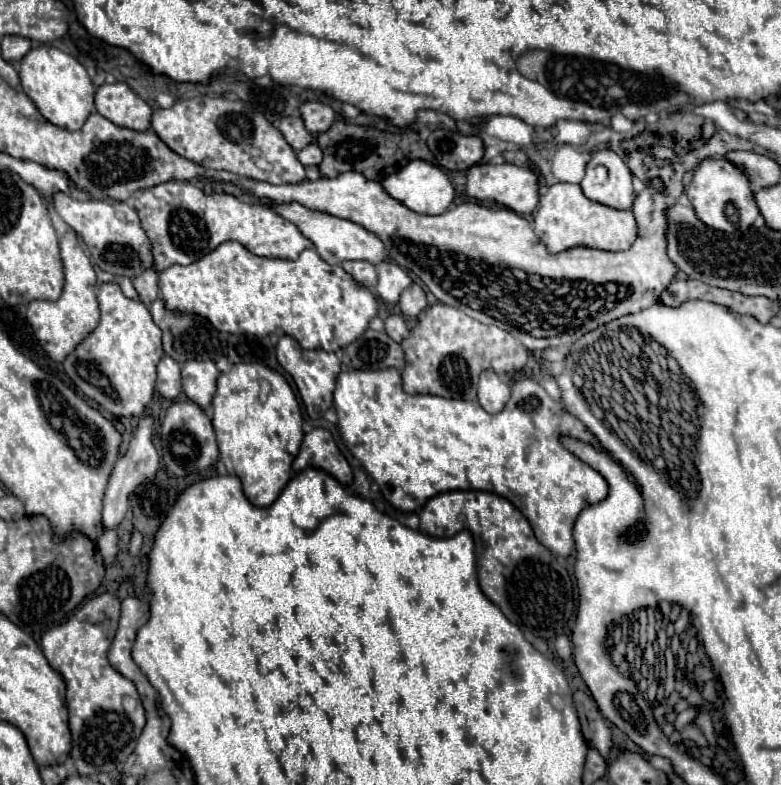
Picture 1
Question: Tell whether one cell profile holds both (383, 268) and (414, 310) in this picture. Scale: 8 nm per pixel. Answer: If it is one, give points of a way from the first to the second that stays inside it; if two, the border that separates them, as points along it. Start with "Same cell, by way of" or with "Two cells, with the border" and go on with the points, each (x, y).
Two cells, with the border (397, 306), (400, 296), (402, 295), (402, 292), (406, 288), (408, 288), (410, 284), (413, 283)

